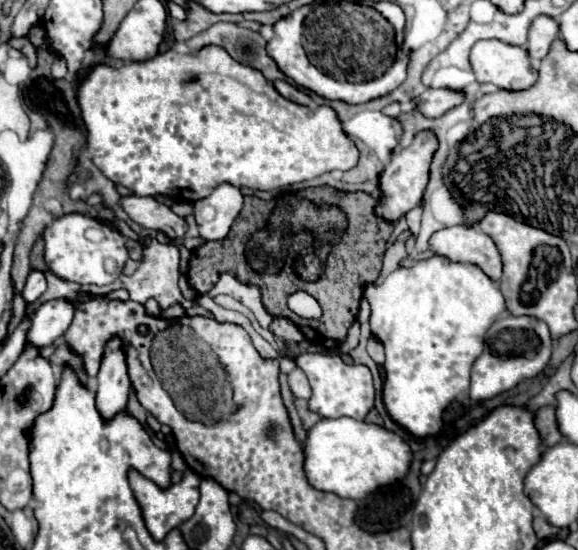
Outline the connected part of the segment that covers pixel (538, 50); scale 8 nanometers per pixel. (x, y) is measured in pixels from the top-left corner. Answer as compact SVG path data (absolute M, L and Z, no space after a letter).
M537 16L529 28L529 42L527 50L533 60L541 60L547 56L553 40L559 36L557 20L551 16Z

